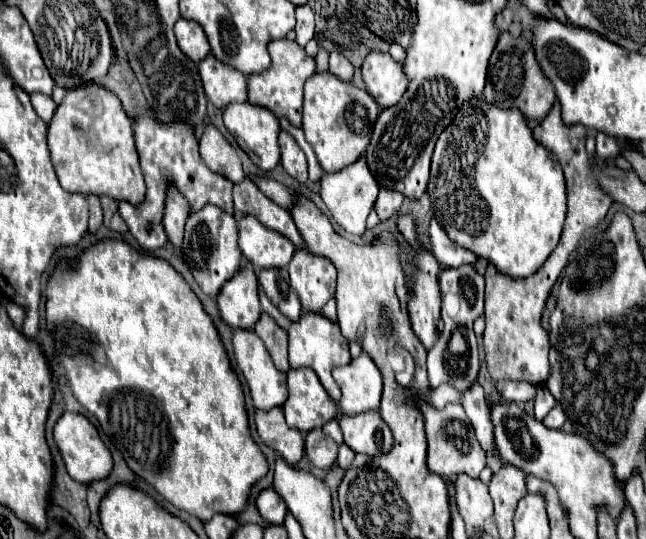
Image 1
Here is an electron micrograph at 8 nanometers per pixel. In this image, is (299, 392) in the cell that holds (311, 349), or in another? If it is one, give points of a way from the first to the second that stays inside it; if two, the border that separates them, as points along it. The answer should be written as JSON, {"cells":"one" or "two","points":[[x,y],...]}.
{"cells":"two","points":[[291,369],[311,368],[316,373],[316,376],[318,376],[318,380],[324,386],[328,396],[331,396],[332,400],[337,401]]}

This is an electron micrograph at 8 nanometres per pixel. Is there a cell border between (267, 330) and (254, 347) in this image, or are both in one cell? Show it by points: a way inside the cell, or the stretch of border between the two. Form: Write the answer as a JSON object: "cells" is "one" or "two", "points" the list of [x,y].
{"cells":"two","points":[[254,331],[260,337],[260,340],[264,342],[276,368],[287,373]]}

